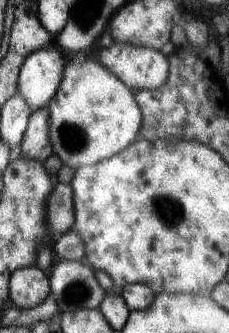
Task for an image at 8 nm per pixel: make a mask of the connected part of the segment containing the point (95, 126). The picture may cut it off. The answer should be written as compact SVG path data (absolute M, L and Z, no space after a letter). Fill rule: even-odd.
M68 59L60 85L48 107L53 153L73 169L111 158L139 139L142 114L134 91L98 61L85 59L80 63Z

